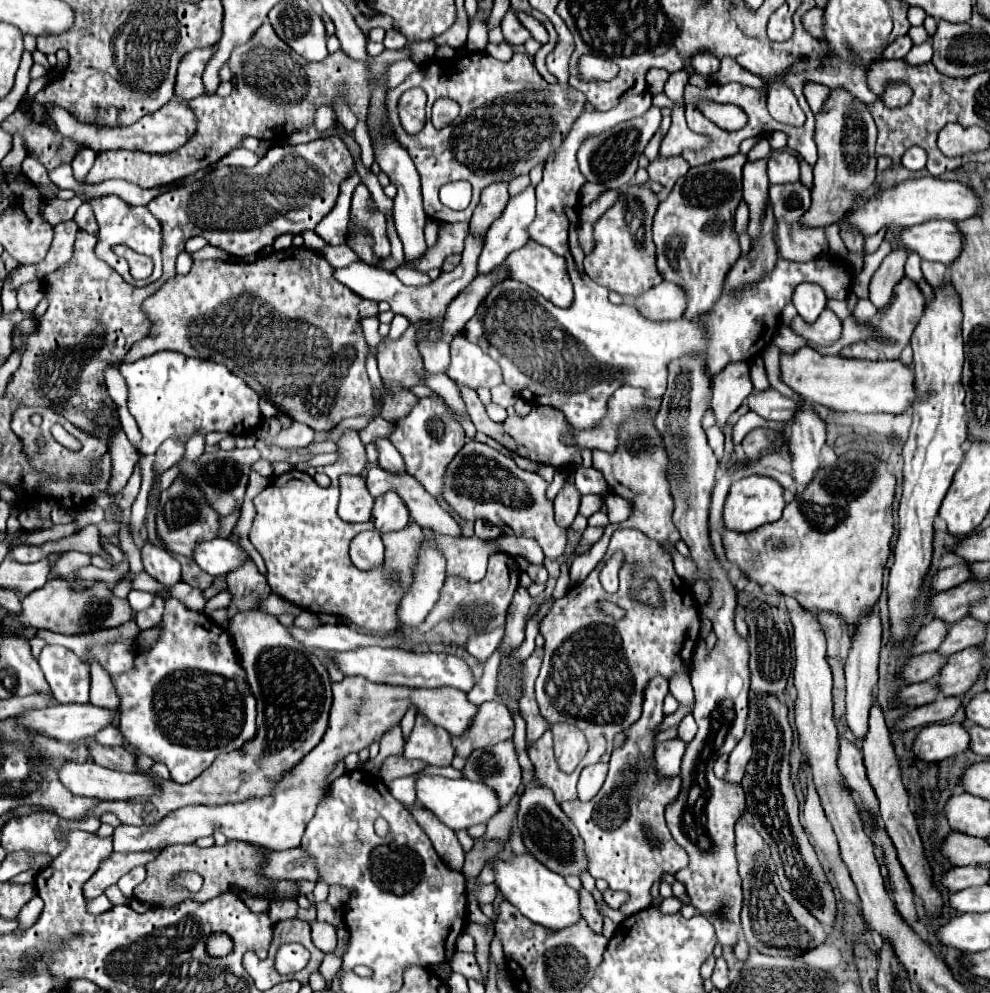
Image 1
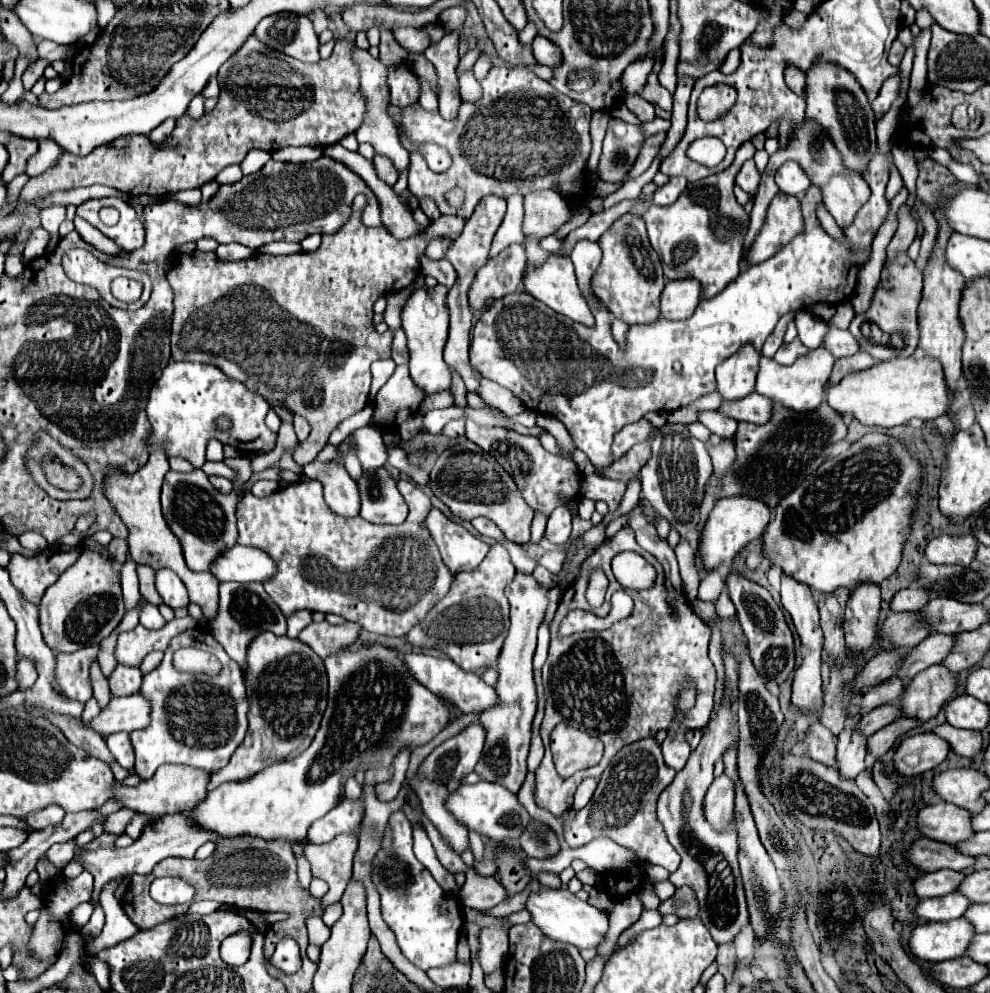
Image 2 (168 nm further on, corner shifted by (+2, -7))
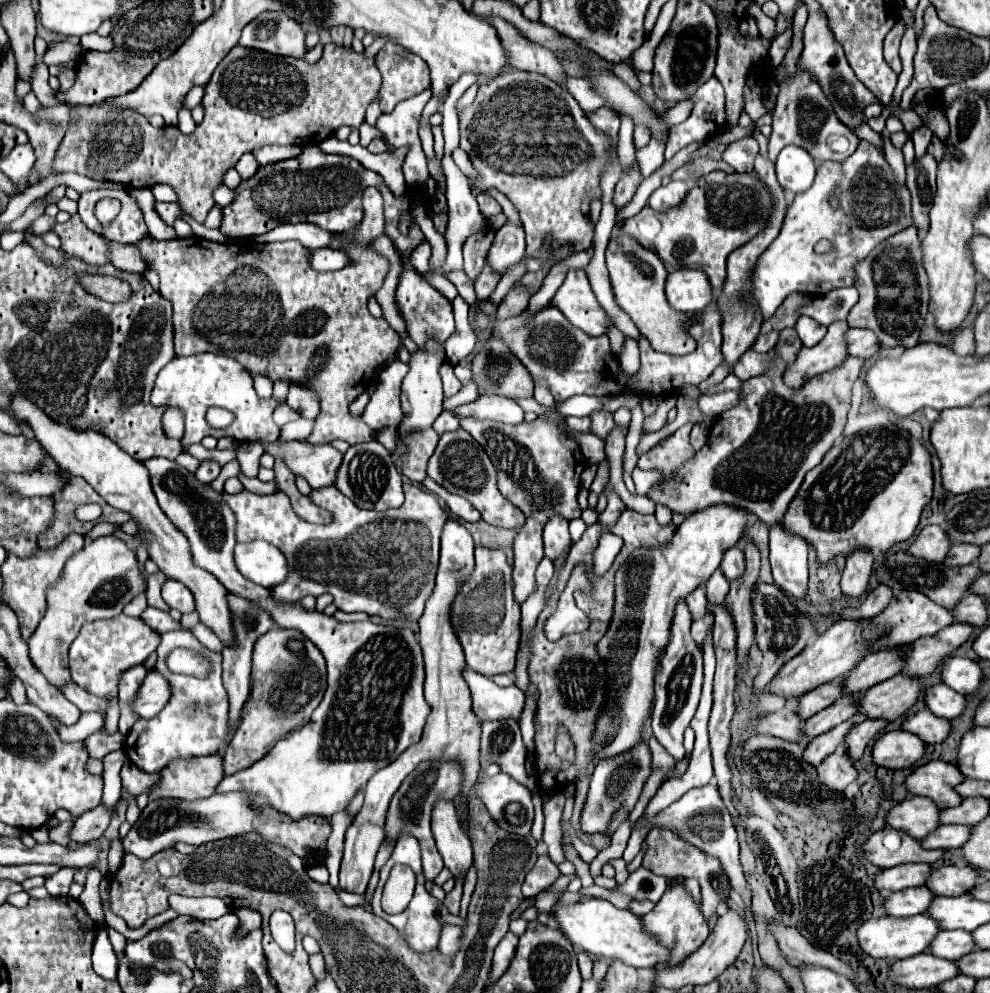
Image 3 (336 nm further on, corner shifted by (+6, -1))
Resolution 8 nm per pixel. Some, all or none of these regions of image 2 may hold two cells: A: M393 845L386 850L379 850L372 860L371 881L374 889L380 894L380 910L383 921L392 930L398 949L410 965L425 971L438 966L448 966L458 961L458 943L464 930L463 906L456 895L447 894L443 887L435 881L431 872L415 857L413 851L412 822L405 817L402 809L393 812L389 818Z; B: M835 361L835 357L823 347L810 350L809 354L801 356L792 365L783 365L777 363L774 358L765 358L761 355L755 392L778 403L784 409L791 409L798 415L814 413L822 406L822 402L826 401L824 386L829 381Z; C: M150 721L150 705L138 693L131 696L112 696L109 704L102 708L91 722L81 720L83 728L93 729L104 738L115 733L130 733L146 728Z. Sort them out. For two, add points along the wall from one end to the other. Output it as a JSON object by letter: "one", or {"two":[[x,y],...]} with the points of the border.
{"A":"one","B":"one","C":"one"}

